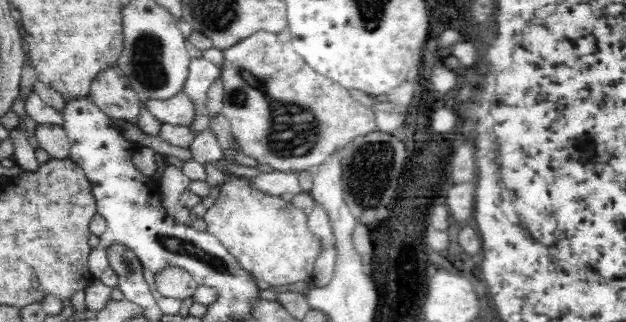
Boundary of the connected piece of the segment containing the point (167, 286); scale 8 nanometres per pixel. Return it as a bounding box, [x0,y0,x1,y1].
[154,266,199,300]

